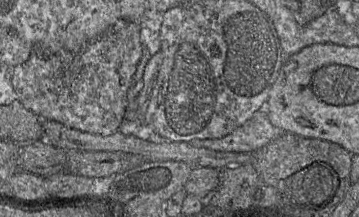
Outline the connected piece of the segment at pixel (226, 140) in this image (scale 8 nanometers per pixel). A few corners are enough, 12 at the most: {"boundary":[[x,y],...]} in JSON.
{"boundary":[[265,107],[222,138],[191,141],[221,152],[254,152],[279,137]]}

